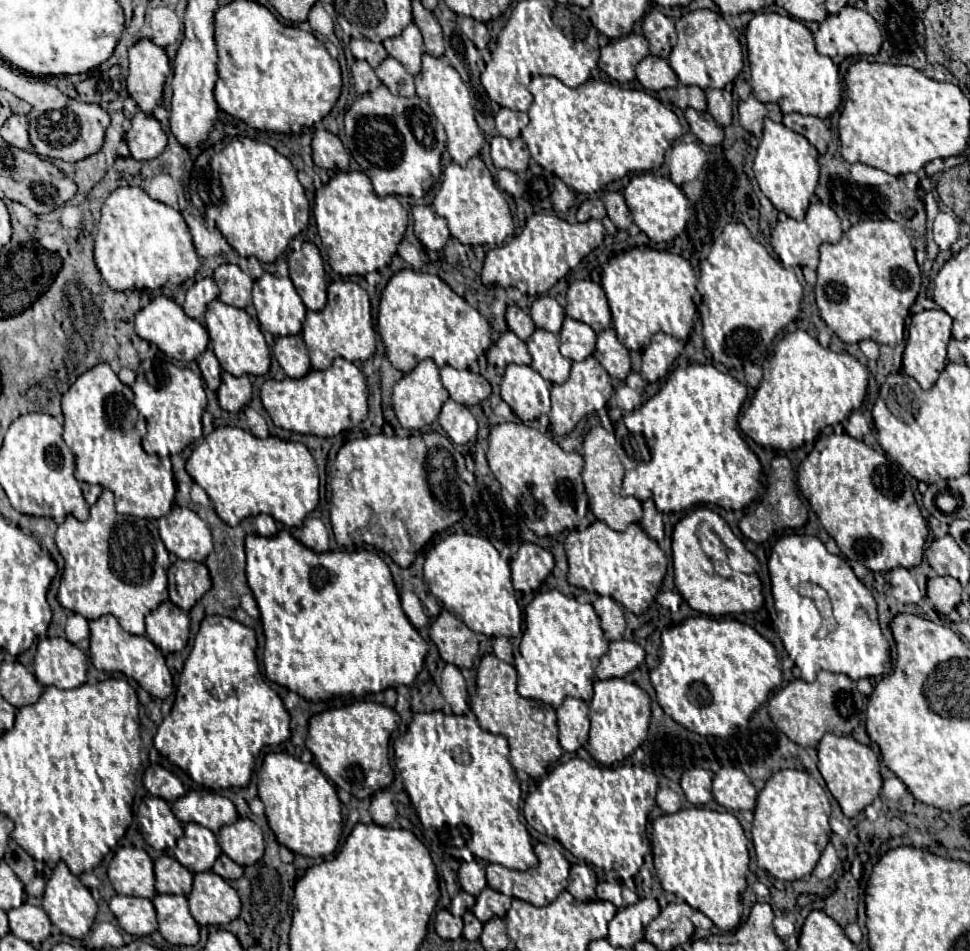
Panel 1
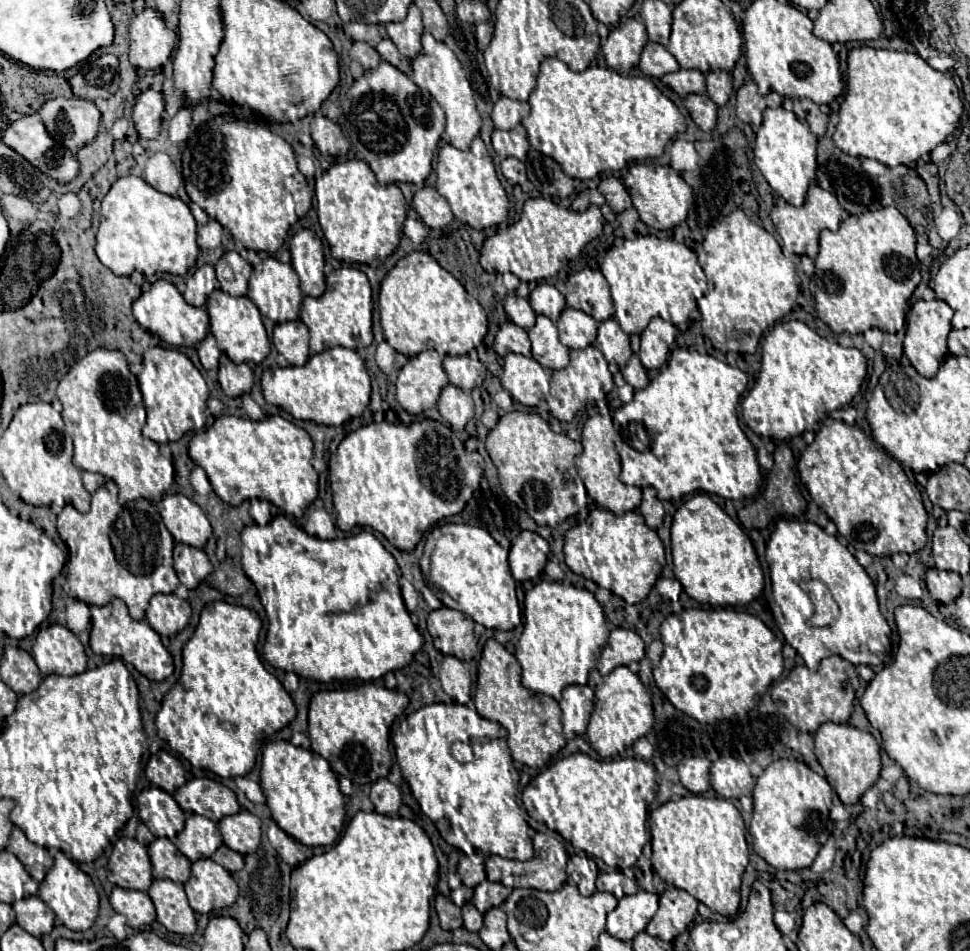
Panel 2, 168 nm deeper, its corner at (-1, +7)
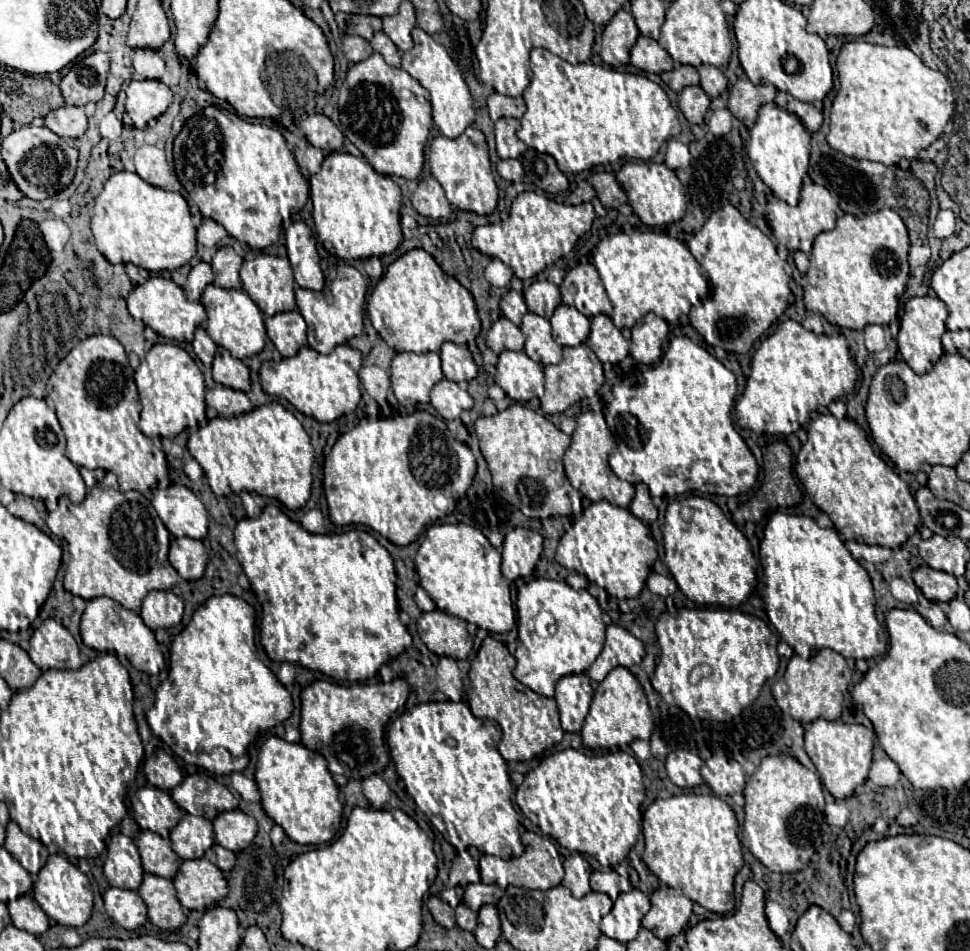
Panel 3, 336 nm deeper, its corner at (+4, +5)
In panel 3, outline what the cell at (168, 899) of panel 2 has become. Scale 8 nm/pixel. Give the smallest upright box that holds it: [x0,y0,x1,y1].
[139,873,187,929]

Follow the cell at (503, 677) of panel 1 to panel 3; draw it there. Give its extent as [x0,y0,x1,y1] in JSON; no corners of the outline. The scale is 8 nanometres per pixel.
[467,637,563,761]

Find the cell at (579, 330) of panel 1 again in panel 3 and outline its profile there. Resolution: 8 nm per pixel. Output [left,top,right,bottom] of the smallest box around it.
[551,305,589,345]

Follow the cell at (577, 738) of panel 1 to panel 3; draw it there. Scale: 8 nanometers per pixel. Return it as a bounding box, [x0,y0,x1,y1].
[555,673,593,733]

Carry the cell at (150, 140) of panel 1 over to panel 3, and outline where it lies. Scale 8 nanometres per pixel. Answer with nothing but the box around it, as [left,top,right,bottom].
[125,79,173,129]

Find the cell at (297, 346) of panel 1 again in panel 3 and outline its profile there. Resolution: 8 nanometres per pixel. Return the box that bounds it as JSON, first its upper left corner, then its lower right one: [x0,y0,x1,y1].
[265,311,307,357]

